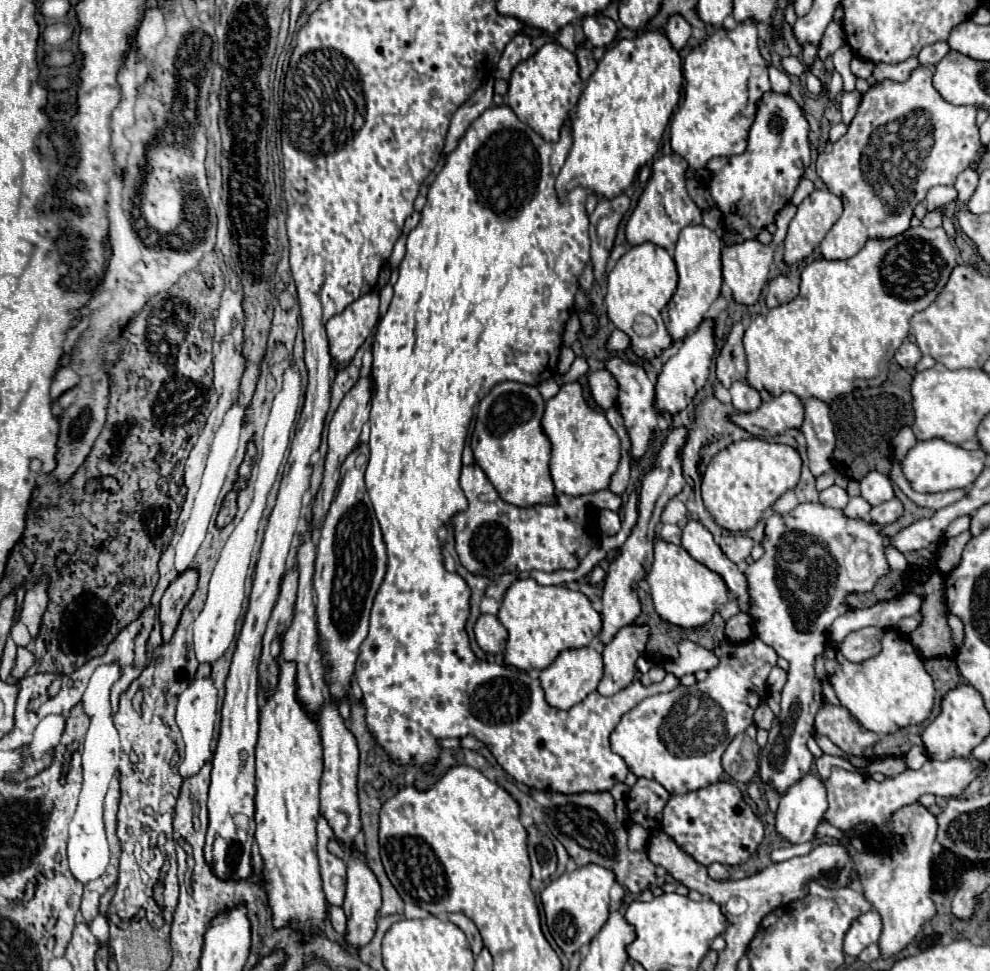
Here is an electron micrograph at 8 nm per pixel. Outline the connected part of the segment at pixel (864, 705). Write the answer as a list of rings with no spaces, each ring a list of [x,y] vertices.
[[[885,631],[883,651],[863,663],[849,663],[835,645],[827,647],[823,655],[829,683],[833,685],[841,705],[847,707],[869,731],[887,735],[901,727],[923,723],[931,715],[935,705],[933,679],[923,669],[923,661],[917,651],[913,651],[909,639],[901,637],[899,631]]]

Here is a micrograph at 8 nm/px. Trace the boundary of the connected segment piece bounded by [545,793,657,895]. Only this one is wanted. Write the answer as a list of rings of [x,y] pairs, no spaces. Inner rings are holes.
[[[549,793],[551,805],[547,807],[547,827],[567,849],[569,857],[579,865],[601,865],[613,871],[617,883],[621,883],[629,893],[639,895],[649,889],[655,879],[655,865],[647,859],[645,851],[629,851],[627,847],[627,827],[615,817],[615,801],[609,793]]]

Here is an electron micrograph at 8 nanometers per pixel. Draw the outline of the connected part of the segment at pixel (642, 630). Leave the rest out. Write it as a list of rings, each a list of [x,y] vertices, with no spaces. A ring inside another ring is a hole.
[[[625,625],[611,643],[603,649],[603,661],[605,661],[605,675],[597,687],[601,695],[615,695],[617,691],[625,689],[637,673],[635,661],[645,651],[645,645],[649,643],[651,627],[649,625]]]

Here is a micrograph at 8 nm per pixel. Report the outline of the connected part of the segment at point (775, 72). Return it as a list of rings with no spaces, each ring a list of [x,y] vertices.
[[[771,65],[771,67],[769,67],[769,79],[771,79],[771,87],[773,87],[775,93],[789,95],[789,91],[791,91],[791,81],[789,81],[789,77],[787,77],[783,71],[779,71],[779,69],[775,69],[775,67]]]

